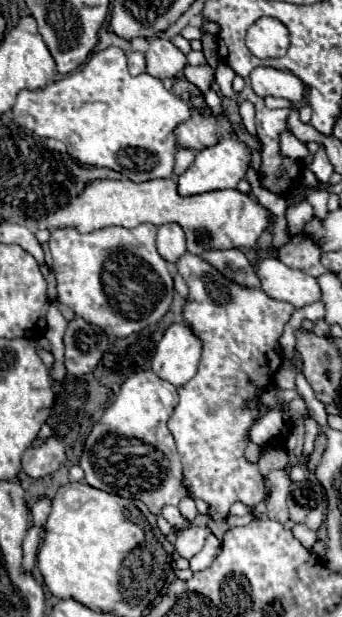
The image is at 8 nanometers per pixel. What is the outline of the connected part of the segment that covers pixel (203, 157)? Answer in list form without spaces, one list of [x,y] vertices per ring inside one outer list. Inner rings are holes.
[[[233,137],[221,139],[217,145],[205,147],[197,153],[193,165],[177,177],[177,191],[179,195],[187,197],[187,195],[199,195],[217,189],[233,189],[245,177],[249,161],[251,161],[251,149],[245,143],[235,141]]]

